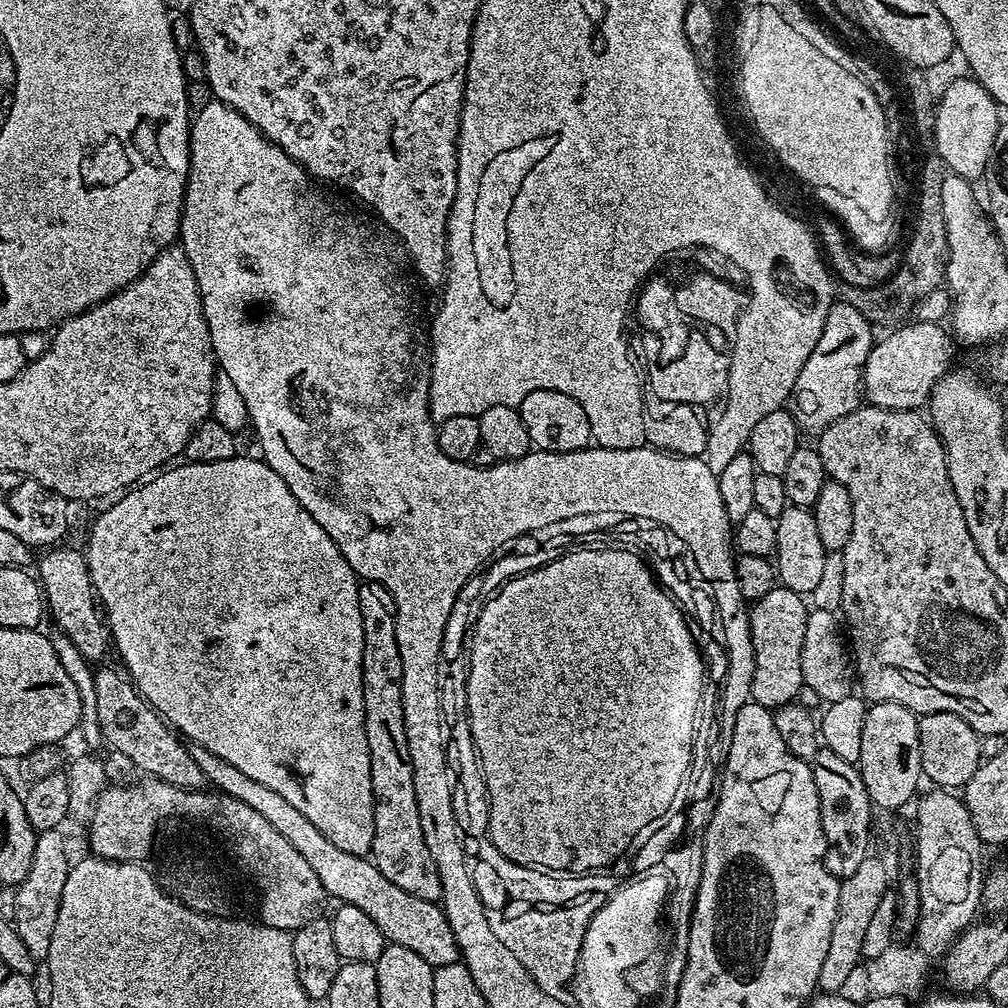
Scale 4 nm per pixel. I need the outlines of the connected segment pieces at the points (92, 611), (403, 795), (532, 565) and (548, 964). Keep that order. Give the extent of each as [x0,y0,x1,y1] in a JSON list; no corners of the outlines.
[[42,550,110,662],[358,580,442,901],[510,508,716,606],[490,884,592,996]]

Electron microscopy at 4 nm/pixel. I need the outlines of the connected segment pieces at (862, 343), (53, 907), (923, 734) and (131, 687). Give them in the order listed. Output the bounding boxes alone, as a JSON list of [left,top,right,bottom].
[[787,302,874,438],[14,828,72,960],[918,712,982,790],[94,672,206,790]]

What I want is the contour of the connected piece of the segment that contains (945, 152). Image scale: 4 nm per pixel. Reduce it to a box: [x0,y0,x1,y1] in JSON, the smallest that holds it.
[934,80,1002,182]

